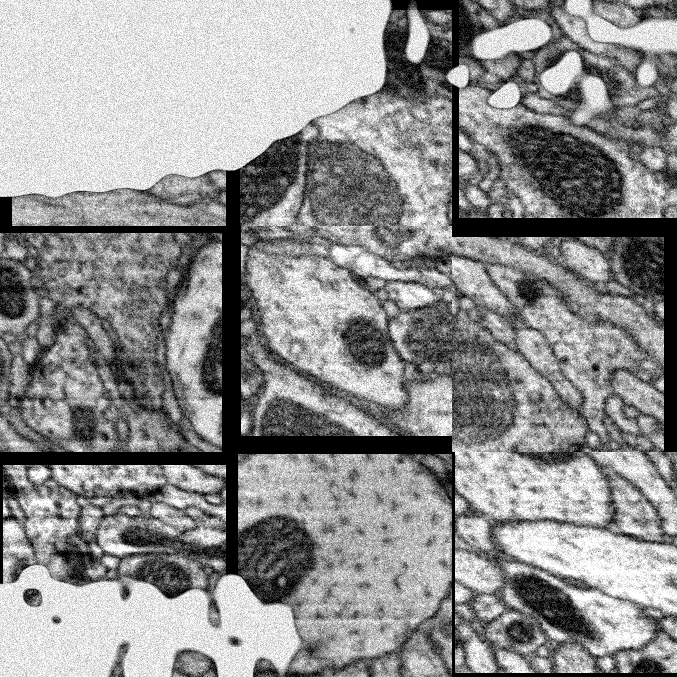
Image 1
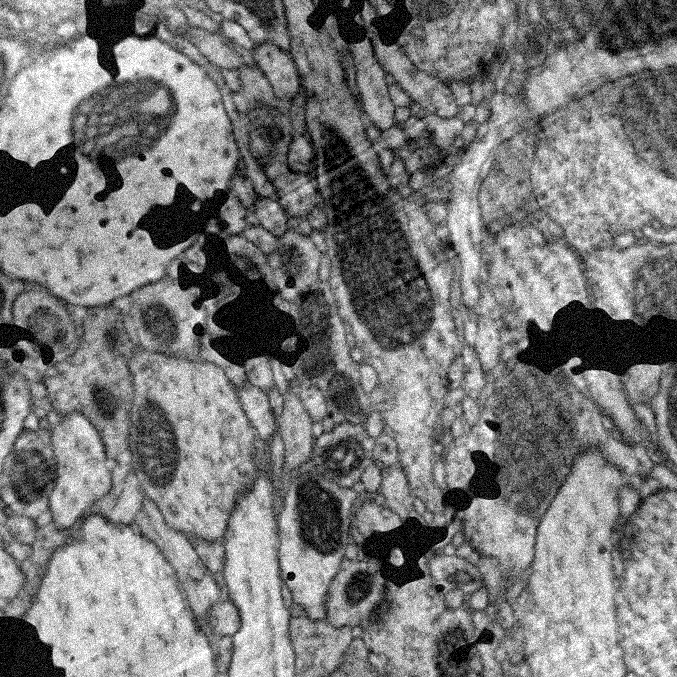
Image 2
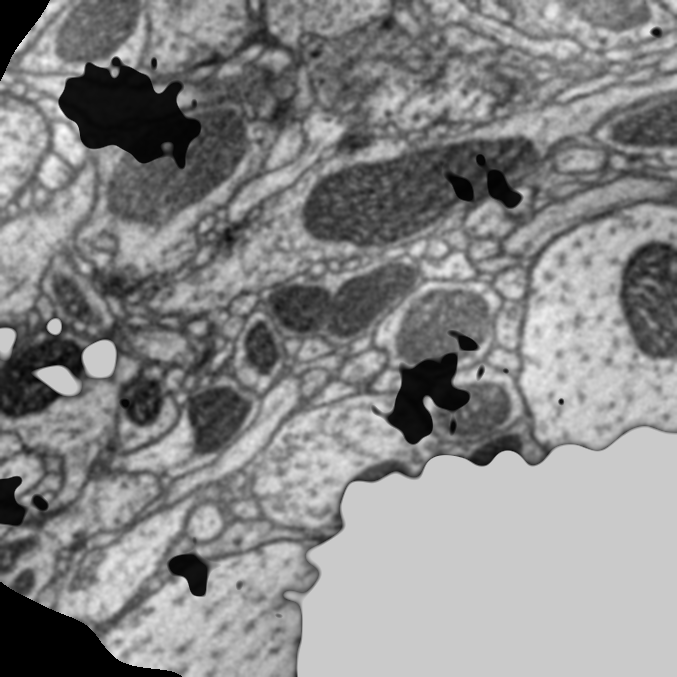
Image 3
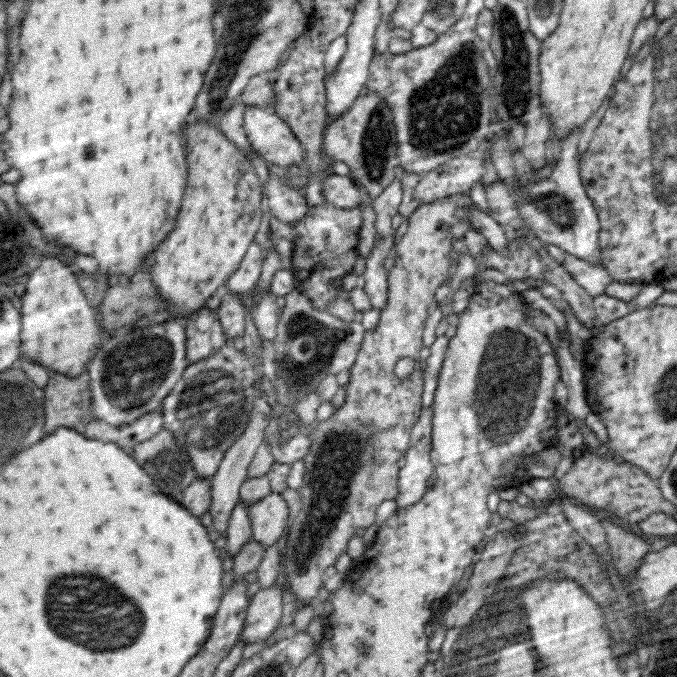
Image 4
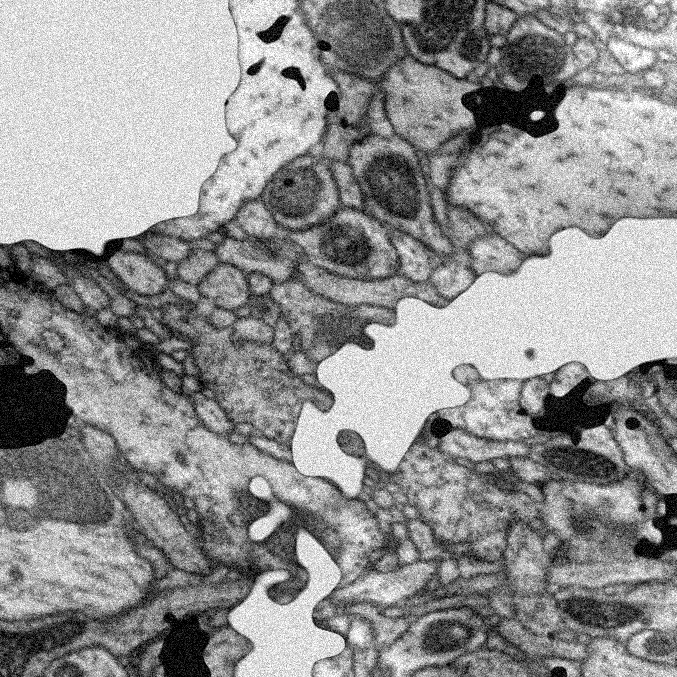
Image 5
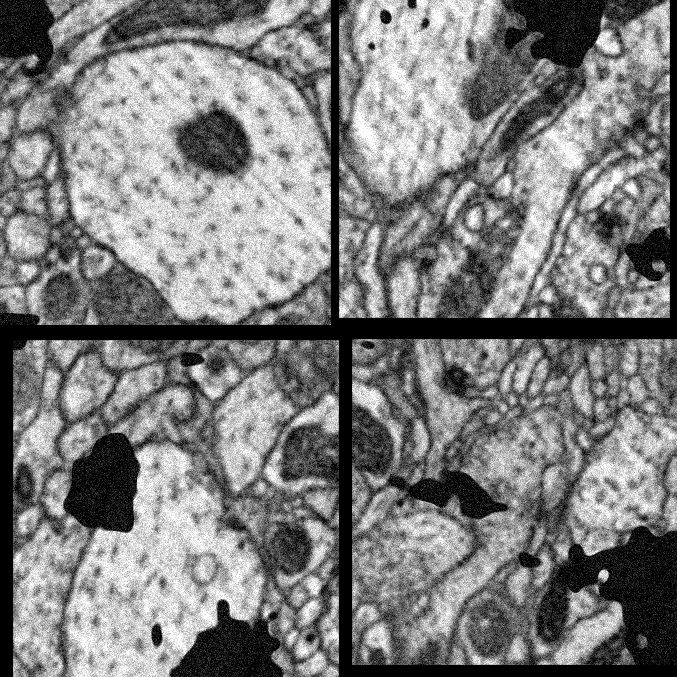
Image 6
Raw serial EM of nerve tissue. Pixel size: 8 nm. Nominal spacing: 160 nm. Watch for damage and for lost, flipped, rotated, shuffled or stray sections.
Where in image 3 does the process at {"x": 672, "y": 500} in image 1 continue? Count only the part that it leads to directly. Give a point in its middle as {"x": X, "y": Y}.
{"x": 236, "y": 536}

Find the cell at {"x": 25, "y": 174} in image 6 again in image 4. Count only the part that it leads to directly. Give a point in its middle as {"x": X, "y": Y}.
{"x": 264, "y": 611}

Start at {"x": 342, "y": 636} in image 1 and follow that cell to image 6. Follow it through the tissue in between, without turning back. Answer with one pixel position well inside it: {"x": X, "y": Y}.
{"x": 253, "y": 214}

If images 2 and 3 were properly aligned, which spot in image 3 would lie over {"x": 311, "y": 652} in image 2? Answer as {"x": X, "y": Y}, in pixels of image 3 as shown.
{"x": 127, "y": 491}

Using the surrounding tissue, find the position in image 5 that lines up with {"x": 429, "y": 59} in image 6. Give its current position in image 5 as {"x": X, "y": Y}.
{"x": 49, "y": 559}

